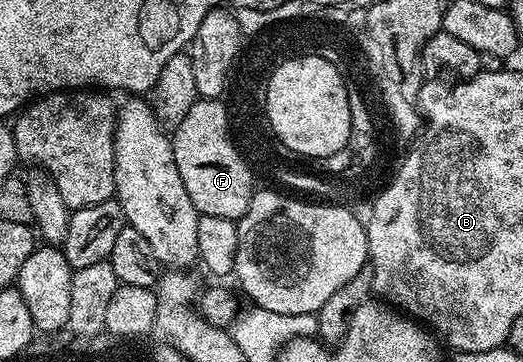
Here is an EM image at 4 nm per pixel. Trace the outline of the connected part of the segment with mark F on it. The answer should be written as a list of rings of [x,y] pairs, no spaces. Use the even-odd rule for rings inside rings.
[[[200,97],[198,102],[191,104],[187,116],[183,116],[183,124],[172,131],[173,155],[175,156],[175,168],[179,168],[179,177],[183,180],[183,188],[187,188],[187,196],[191,196],[191,204],[195,204],[198,215],[223,216],[239,220],[247,212],[255,193],[255,180],[250,174],[246,174],[242,157],[234,153],[226,138],[225,120],[226,109],[221,106],[213,106],[212,101]]]

